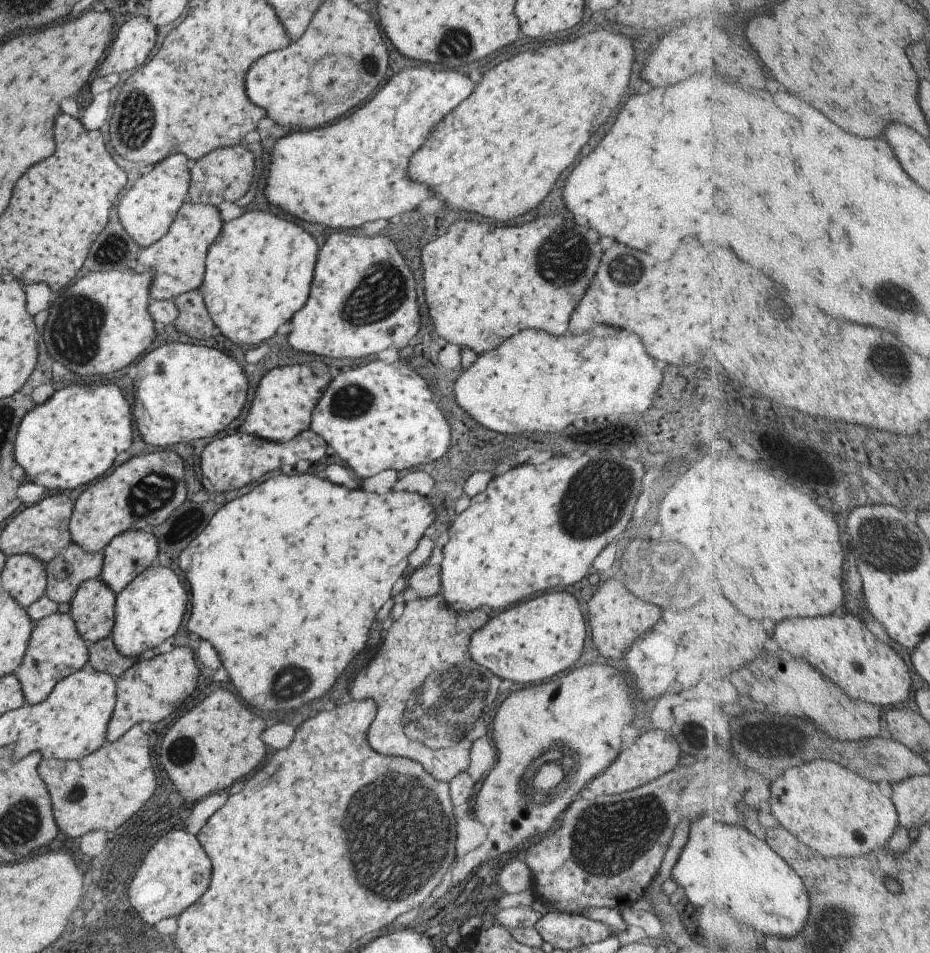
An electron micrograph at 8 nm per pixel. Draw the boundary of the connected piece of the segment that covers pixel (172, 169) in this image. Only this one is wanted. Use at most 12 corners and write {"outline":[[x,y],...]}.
{"outline":[[183,154],[160,160],[119,198],[139,247],[159,240],[187,199]]}

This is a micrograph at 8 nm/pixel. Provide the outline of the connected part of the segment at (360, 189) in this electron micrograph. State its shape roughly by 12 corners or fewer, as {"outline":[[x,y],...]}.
{"outline":[[398,72],[271,148],[265,200],[357,228],[431,191],[407,160],[473,84]]}

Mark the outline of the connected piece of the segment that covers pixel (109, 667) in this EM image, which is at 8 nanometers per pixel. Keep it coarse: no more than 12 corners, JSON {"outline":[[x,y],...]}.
{"outline":[[111,636],[88,644],[88,664],[115,678],[141,658],[115,650]]}

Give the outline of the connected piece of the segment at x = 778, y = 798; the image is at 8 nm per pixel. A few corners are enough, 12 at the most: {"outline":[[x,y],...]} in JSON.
{"outline":[[829,760],[770,786],[774,818],[827,857],[883,849],[892,798]]}

